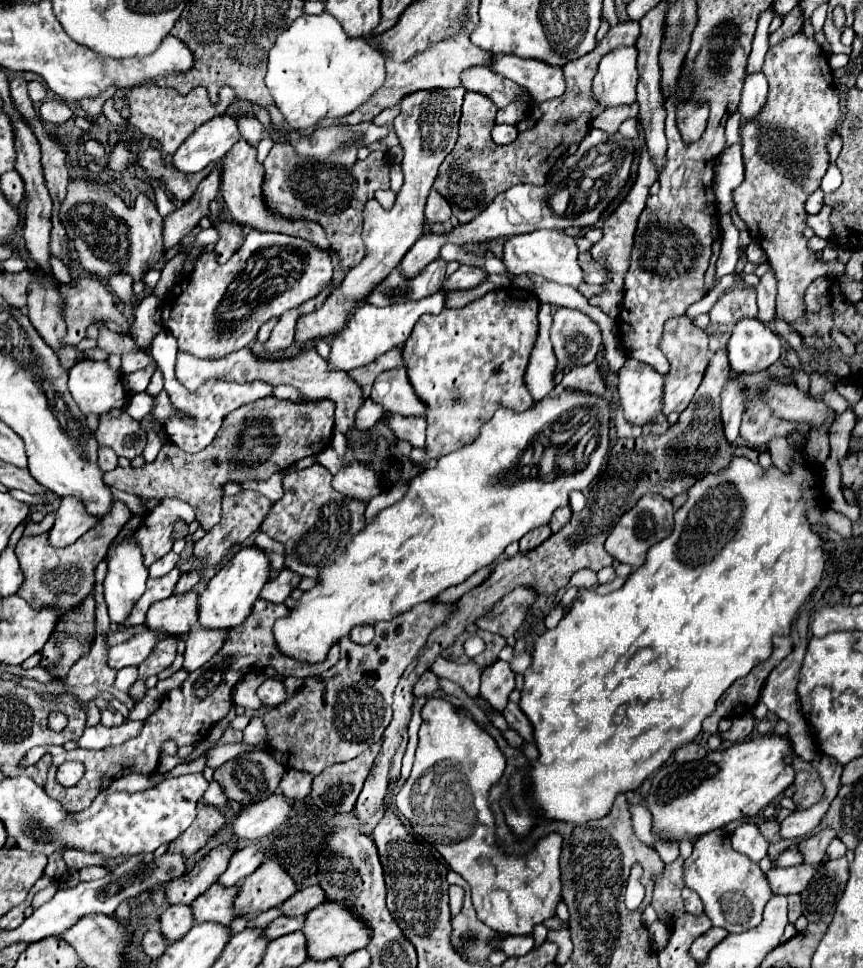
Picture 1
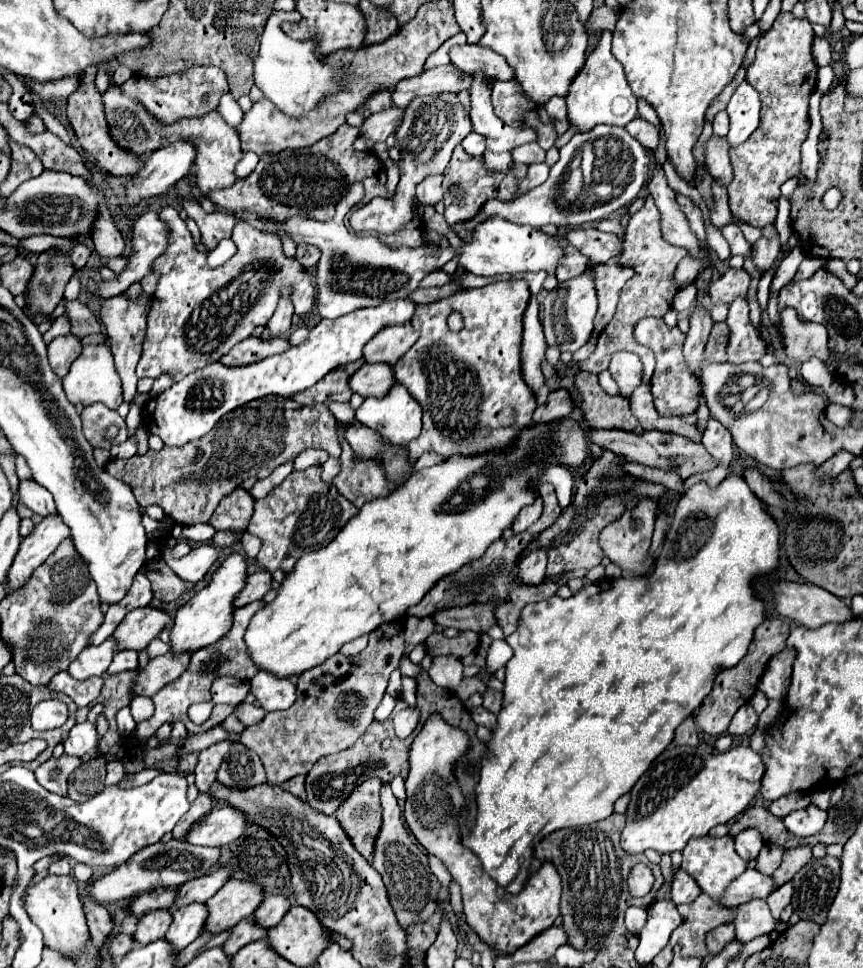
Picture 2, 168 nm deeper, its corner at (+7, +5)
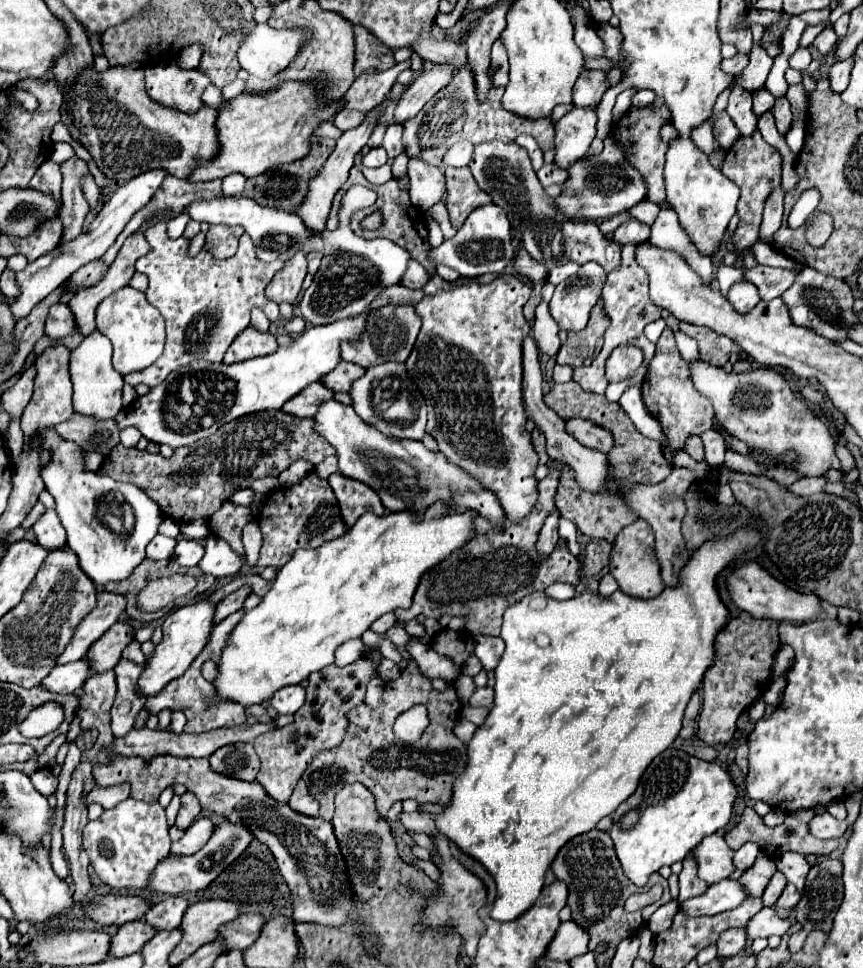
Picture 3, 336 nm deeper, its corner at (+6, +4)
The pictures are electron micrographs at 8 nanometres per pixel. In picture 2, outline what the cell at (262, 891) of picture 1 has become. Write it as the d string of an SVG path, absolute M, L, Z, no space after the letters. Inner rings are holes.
M227 881L211 899L207 899L209 917L203 925L203 931L213 935L233 929L239 921L249 919L253 911L261 905L263 891L255 883L245 881Z

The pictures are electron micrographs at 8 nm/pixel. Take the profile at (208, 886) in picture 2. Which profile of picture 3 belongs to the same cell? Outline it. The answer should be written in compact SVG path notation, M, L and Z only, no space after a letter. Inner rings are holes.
M170 896L148 910L144 920L152 924L156 930L172 930L178 928L184 916L184 910L188 908L188 900L182 896Z

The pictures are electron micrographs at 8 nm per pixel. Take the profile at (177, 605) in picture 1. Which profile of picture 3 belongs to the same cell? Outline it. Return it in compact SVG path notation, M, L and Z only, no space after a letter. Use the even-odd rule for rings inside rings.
M116 622L88 652L96 672L106 672L116 666L122 658L126 642L134 642L134 628L128 622Z

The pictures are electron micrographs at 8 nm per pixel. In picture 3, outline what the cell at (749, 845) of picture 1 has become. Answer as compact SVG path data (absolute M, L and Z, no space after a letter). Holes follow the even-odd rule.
M746 842L742 848L738 848L734 852L734 864L736 864L736 868L738 870L748 870L754 864L758 852L760 852L760 848L754 842Z

